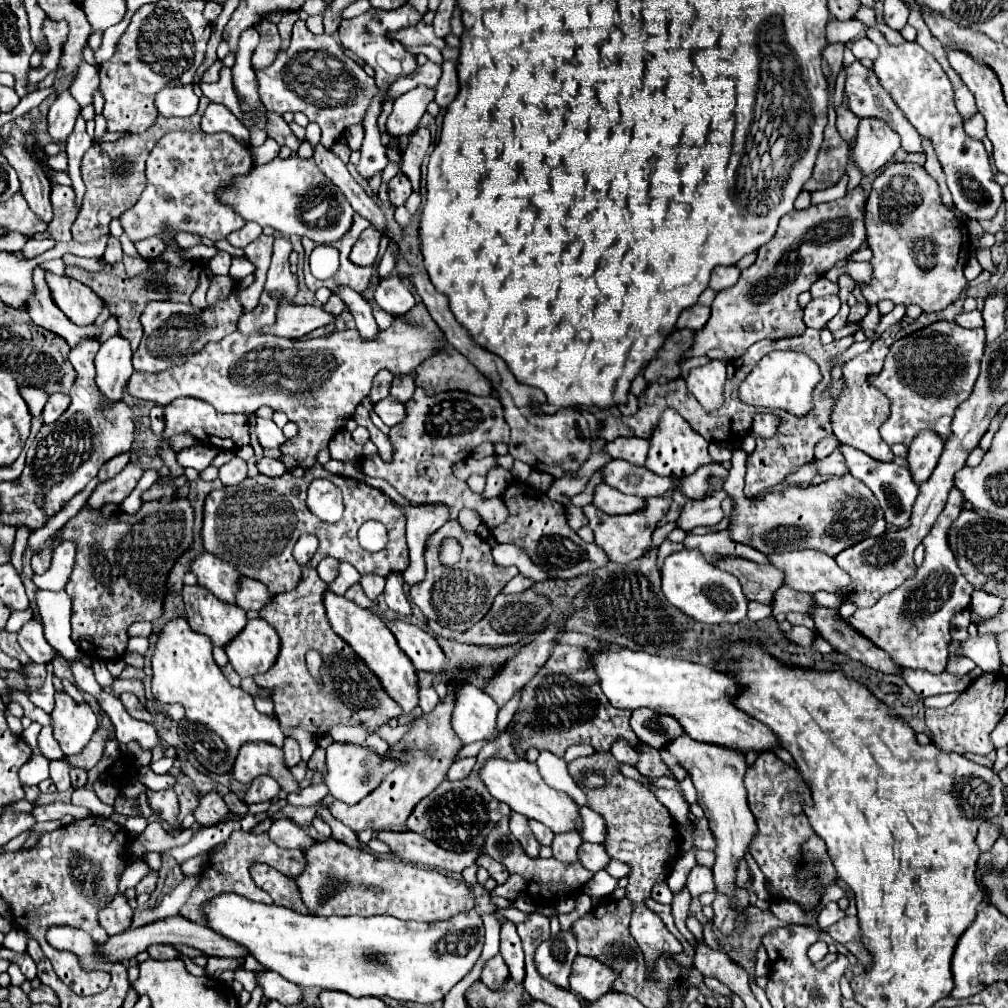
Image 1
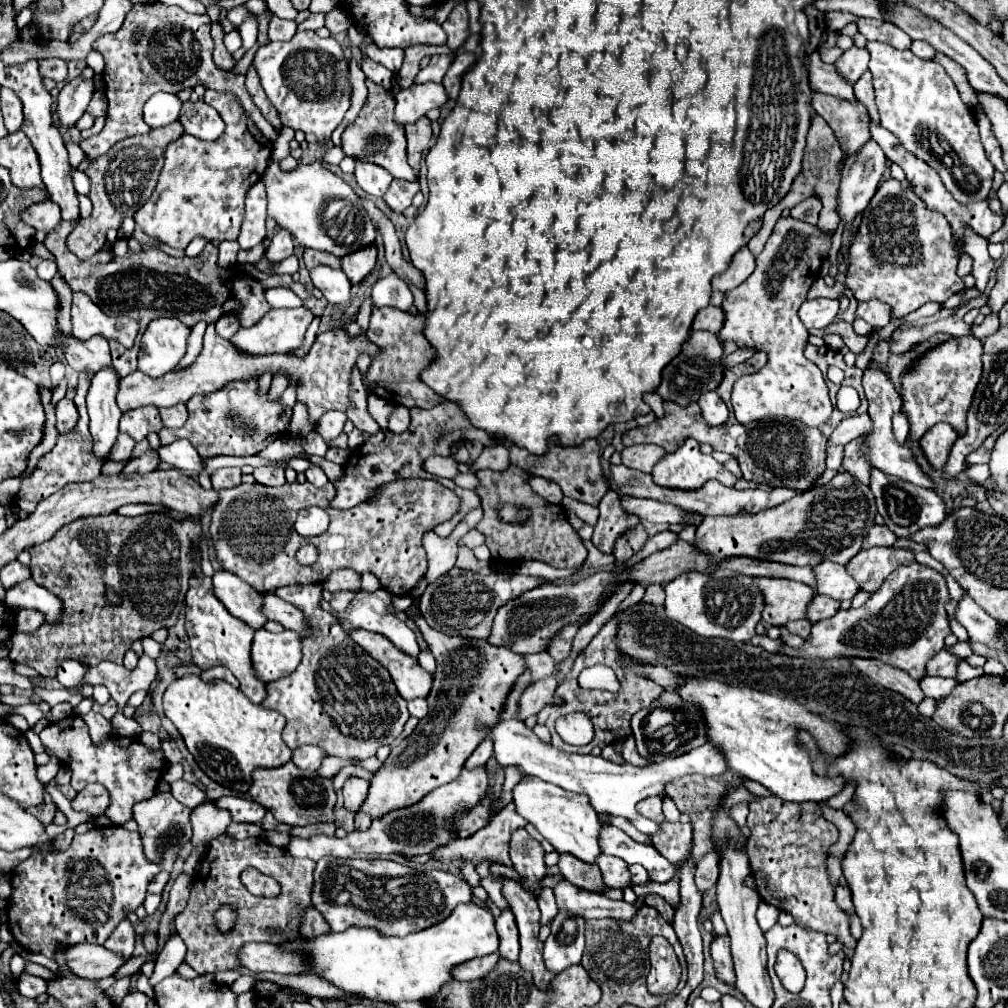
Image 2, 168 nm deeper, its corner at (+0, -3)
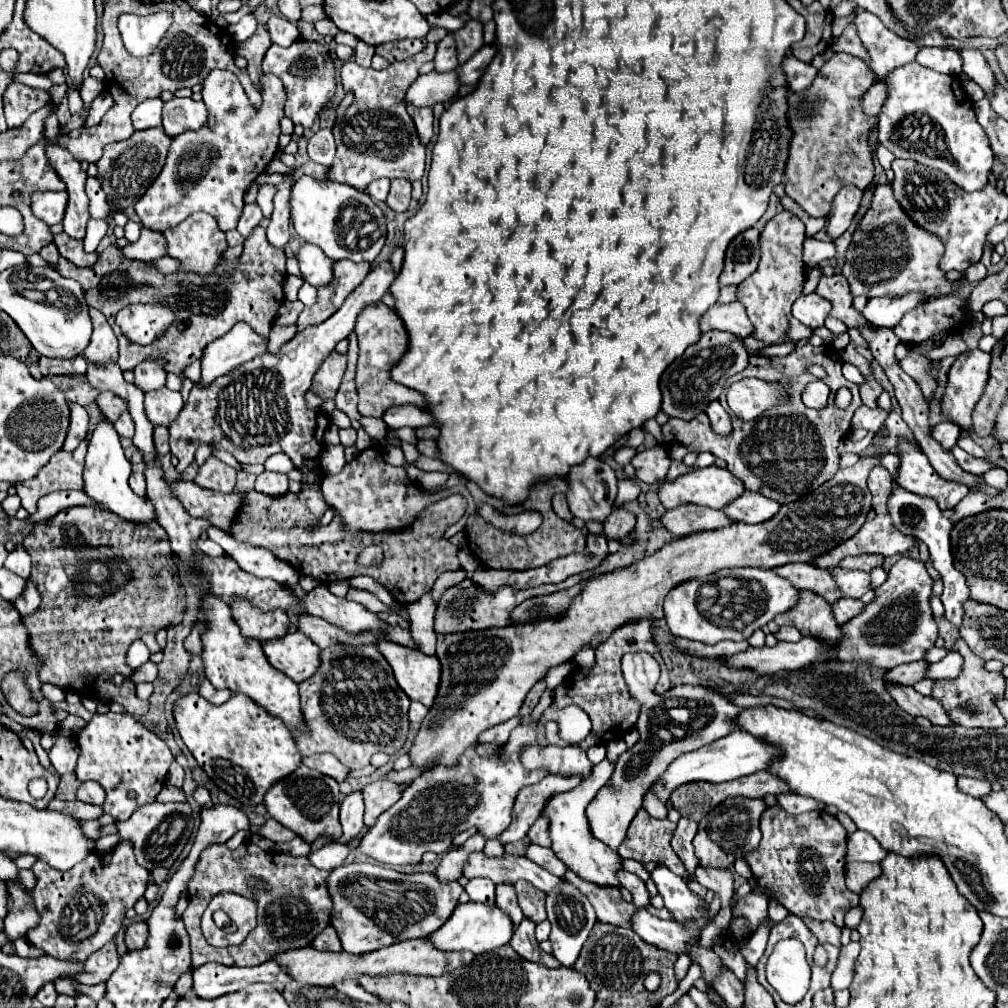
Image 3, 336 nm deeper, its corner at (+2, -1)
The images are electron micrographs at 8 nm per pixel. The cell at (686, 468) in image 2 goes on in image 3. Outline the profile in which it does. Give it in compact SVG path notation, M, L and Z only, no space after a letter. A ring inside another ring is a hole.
M716 465L686 473L672 483L660 481L660 501L666 509L676 509L680 505L694 503L694 505L704 505L704 507L712 507L712 509L722 511L726 505L730 505L734 499L738 499L742 495L742 491L744 491L744 483L738 477L730 475L730 471L720 469Z

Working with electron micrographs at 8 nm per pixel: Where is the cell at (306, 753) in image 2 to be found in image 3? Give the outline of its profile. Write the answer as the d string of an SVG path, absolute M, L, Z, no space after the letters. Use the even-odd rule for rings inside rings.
M318 753L312 757L304 757L304 765L310 769L316 769L332 779L336 779L338 783L346 781L350 769L346 765L342 765L338 759L334 759L334 755L326 755L326 753Z

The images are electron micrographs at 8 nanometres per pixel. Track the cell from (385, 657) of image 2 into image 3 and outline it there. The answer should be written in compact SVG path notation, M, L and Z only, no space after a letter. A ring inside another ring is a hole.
M386 641L378 643L378 649L386 655L388 663L392 665L396 681L402 687L402 691L412 701L420 701L430 709L436 699L442 673L438 657L428 657L422 651Z

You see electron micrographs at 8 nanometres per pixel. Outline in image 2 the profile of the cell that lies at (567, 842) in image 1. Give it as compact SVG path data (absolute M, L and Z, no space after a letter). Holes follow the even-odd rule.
M562 853L558 867L560 867L562 875L566 877L566 881L570 881L572 885L576 885L580 889L588 889L588 891L604 889L600 869L596 865L584 863L578 857L572 857L570 853Z

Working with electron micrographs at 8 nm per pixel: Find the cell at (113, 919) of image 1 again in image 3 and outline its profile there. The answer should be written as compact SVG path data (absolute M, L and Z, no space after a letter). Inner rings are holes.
M110 941L108 947L102 947L102 951L90 955L82 971L68 977L84 985L98 985L98 983L106 983L110 975L116 971L116 967L118 967L118 953L114 941Z

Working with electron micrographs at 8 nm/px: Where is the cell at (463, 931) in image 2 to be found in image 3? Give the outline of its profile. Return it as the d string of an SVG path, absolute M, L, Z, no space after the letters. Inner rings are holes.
M468 901L464 905L458 905L452 913L452 917L428 939L434 943L434 947L442 951L472 951L474 955L480 955L482 951L492 951L502 945L506 945L514 935L512 919L498 909L496 905L482 905Z

